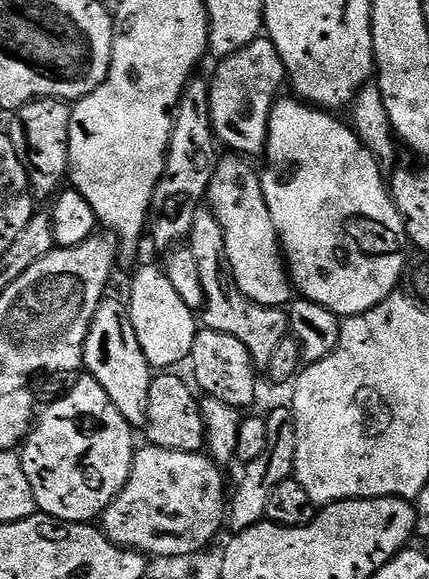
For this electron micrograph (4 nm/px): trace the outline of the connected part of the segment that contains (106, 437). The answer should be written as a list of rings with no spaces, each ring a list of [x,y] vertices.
[[[91,375],[77,376],[75,381],[76,386],[65,397],[58,398],[53,405],[48,405],[45,409],[43,406],[31,433],[24,438],[18,454],[33,487],[36,508],[39,512],[63,521],[92,523],[103,518],[108,504],[123,491],[130,479],[134,456],[134,444],[132,445],[134,429],[124,418],[122,411],[114,407],[102,383],[98,383]]]

